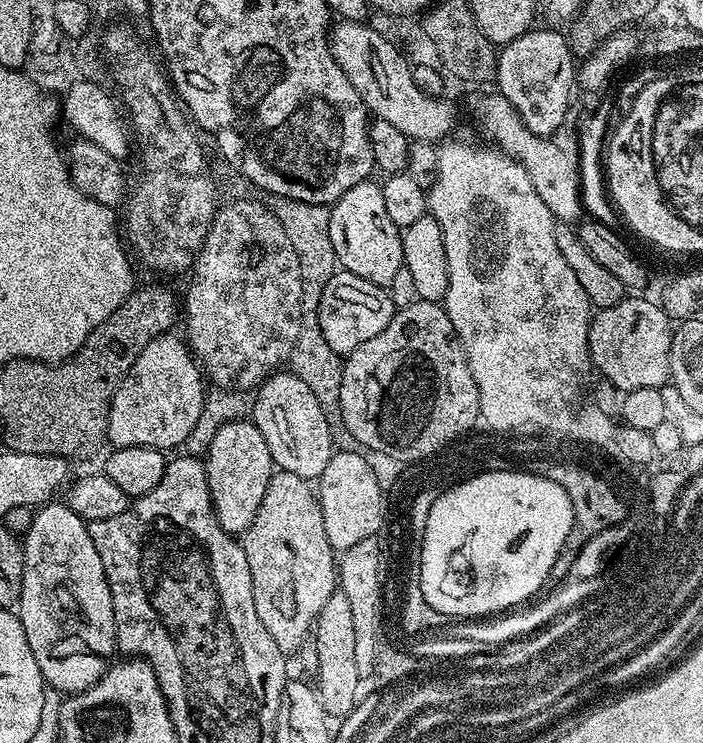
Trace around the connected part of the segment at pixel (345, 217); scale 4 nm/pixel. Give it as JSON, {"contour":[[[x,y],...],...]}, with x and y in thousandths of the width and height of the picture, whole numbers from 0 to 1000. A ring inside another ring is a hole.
{"contour":[[[528,241],[516,242],[471,276],[469,326],[475,331],[478,354],[488,365],[521,374],[521,380],[550,385],[560,369],[575,359],[572,308],[555,299],[543,273],[541,248],[529,246]]]}

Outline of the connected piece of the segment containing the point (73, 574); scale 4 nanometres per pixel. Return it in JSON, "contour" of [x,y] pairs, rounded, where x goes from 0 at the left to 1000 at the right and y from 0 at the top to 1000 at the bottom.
{"contour":[[[91,676],[80,677],[61,680],[44,700],[40,716],[31,721],[34,771],[26,828],[64,922],[87,934],[101,934],[119,931],[145,914],[156,898],[158,883],[166,882],[168,873],[162,810],[156,805],[151,767],[145,767],[145,751],[139,751],[139,740],[134,740],[134,724],[128,724],[125,705],[104,684]]]}

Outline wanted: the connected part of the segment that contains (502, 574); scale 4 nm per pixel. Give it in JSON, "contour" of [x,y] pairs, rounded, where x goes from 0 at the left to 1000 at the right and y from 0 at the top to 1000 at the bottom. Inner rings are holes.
{"contour":[[[733,634],[721,635],[687,635],[683,639],[667,641],[649,649],[622,670],[612,682],[610,696],[606,697],[605,712],[609,715],[609,732],[602,743],[602,781],[606,785],[609,803],[606,810],[616,818],[634,821],[683,821],[686,832],[698,830],[701,826],[716,825],[718,821],[733,820],[733,813],[751,808],[780,781],[780,774],[787,774],[787,762],[801,740],[801,732],[812,719],[817,705],[817,686],[812,681],[811,668],[794,649],[780,643],[764,645],[757,641],[745,641]]]}

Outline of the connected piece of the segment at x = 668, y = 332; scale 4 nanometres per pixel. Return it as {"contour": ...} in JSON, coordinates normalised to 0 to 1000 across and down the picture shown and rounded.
{"contour":[[[910,396],[895,397],[885,406],[879,406],[879,412],[868,412],[866,415],[855,415],[844,424],[842,435],[836,437],[836,474],[842,478],[842,485],[846,490],[849,502],[866,518],[872,517],[872,524],[881,525],[883,529],[895,528],[896,525],[913,525],[915,522],[940,522],[945,517],[952,515],[956,494],[953,493],[953,471],[956,470],[956,448],[959,445],[957,432],[950,429],[945,416],[939,413],[932,402],[915,404]]]}

